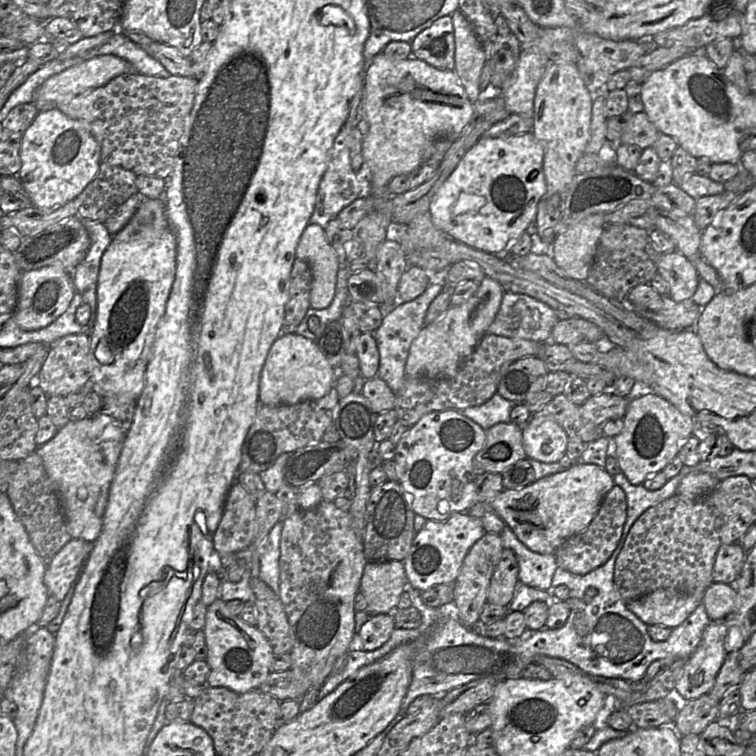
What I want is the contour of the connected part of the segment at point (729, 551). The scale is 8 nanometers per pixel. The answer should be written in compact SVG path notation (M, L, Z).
M739 543L722 545L713 565L713 582L734 583L743 569L746 554Z

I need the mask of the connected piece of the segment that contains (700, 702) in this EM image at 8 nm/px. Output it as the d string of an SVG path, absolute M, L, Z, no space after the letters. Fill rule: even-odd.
M709 693L688 700L678 712L674 729L680 736L700 735L710 723L718 719L719 704L720 700Z

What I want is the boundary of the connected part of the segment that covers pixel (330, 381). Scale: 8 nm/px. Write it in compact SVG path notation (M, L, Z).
M280 334L266 356L259 382L259 401L266 405L296 404L317 400L334 387L334 367L317 344L296 334Z

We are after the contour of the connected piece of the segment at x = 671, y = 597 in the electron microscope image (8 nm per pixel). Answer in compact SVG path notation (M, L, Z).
M671 588L657 589L640 598L628 600L627 607L646 625L671 629L684 622L703 602L704 594L684 594Z

